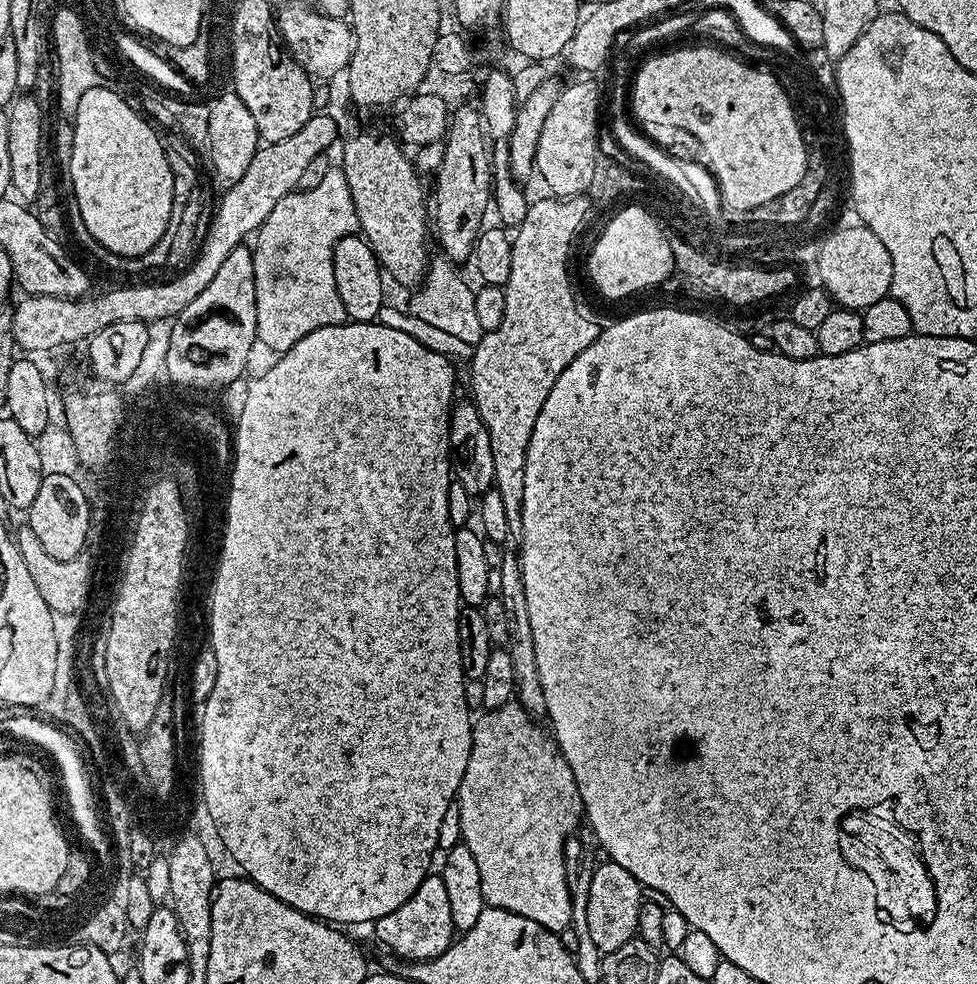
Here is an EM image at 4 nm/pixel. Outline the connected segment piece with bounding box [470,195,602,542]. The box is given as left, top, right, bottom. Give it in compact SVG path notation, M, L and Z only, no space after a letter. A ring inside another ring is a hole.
M583 195L549 199L533 199L528 205L526 218L515 229L512 236L514 259L510 262L510 278L502 285L506 294L506 314L502 317L502 326L498 326L498 330L493 332L485 332L484 337L471 349L472 396L470 396L470 400L471 403L476 405L478 414L482 414L482 422L486 422L486 430L490 430L490 450L494 454L494 478L496 479L494 486L498 490L498 494L502 494L502 503L504 503L506 509L506 522L510 522L510 537L516 542L519 542L522 538L522 506L524 505L524 491L526 490L526 454L530 446L530 434L534 434L534 422L538 418L554 382L558 382L562 370L566 370L566 366L570 366L570 362L574 362L574 358L578 358L578 354L582 354L582 350L586 350L586 346L593 344L602 331L601 325L596 325L590 317L583 316L580 313L580 308L576 305L576 296L572 293L572 280L568 277L568 251L572 248L572 239L575 238L576 231L584 224L584 215L588 212L588 204L584 201L586 199Z

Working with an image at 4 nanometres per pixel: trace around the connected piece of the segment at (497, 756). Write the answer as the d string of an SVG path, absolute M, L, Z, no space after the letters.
M520 703L506 704L483 714L481 720L479 717L475 721L470 762L466 762L466 774L462 774L460 790L454 801L462 818L460 839L470 854L474 854L474 862L478 862L485 905L513 911L558 934L572 923L571 896L564 869L564 843L568 835L582 824L584 816L584 803L578 794L576 779L555 739L536 725L539 723Z

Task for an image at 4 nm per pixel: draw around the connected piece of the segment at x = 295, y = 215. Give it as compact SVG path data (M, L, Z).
M332 166L313 188L301 188L282 198L278 206L266 218L266 222L255 233L254 278L256 279L256 338L266 342L271 350L282 354L294 346L306 334L314 330L322 330L322 326L338 326L348 320L346 306L342 306L342 298L338 298L338 286L334 282L334 246L343 236L353 235L357 231L358 221L354 202L350 194L350 186L344 177L343 167Z

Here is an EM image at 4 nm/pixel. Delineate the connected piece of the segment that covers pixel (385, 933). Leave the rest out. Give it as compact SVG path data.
M430 874L420 883L418 890L394 910L394 914L386 914L386 918L375 921L376 936L385 944L387 951L393 956L398 956L403 960L428 960L442 954L449 946L453 944L456 927L452 921L452 911L450 910L450 901L446 894L446 882L438 874Z

